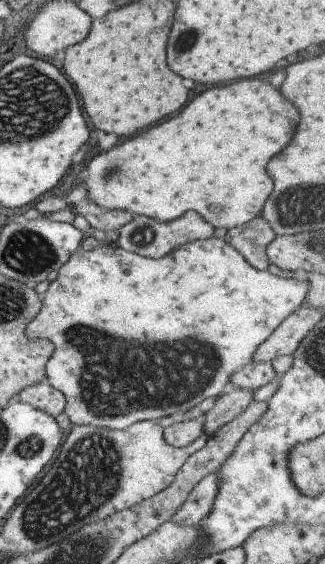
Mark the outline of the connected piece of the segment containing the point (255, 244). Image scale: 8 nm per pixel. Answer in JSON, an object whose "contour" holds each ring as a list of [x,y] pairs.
{"contour":[[[257,216],[241,226],[227,230],[225,240],[257,270],[267,270],[265,247],[276,237],[269,225]]]}

